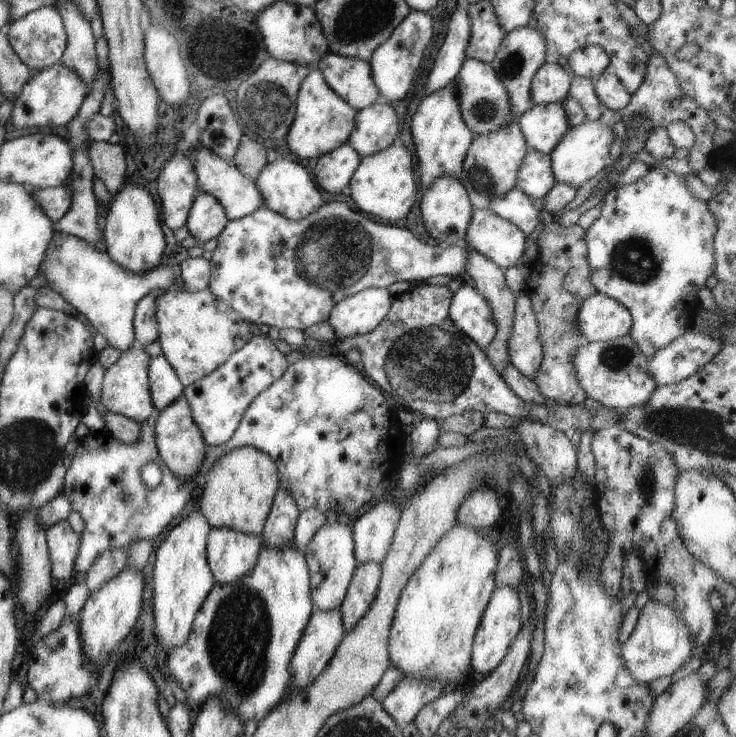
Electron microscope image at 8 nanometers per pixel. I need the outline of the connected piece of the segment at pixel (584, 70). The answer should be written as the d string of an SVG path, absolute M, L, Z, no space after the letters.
M596 45L585 46L571 52L567 56L567 71L573 74L573 77L584 77L594 80L604 71L610 68L610 61L607 54Z

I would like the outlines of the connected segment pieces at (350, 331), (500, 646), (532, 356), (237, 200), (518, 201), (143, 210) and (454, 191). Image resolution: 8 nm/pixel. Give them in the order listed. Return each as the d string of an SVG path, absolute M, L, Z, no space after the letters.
M370 287L343 298L327 316L327 324L336 336L348 338L374 330L391 306L387 287Z
M507 584L496 587L491 594L491 598L489 598L486 608L483 610L479 626L477 626L472 641L470 671L489 674L499 665L499 662L512 646L519 628L521 628L519 619L520 603L517 590L507 586Z
M524 290L513 293L513 324L511 324L511 334L507 340L507 356L512 366L515 366L521 374L533 381L535 370L539 368L542 360L542 331L537 329L537 322L531 300Z
M200 144L197 148L191 150L191 154L193 154L191 158L195 162L193 170L195 170L195 176L197 176L197 190L203 190L203 192L211 194L215 200L219 200L228 220L237 220L251 214L259 206L264 206L263 196L261 196L255 182L251 178L243 176L236 167L228 166L223 159L212 154Z
M511 188L503 196L492 200L492 203L489 204L489 210L496 216L511 222L527 236L541 225L539 210L533 207L533 201L525 192Z
M123 182L123 186L115 194L111 194L107 206L102 232L105 253L113 262L132 272L145 272L155 268L161 263L161 254L165 248L159 217L159 212L143 185Z
M439 176L425 188L421 196L421 220L429 236L437 240L440 246L449 246L462 243L471 216L471 204L465 188L459 178L453 176Z

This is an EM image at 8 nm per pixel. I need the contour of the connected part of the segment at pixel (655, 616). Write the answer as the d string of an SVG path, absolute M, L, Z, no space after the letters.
M648 600L642 606L635 628L621 646L621 658L632 678L638 682L649 683L657 678L671 676L690 659L694 645L685 622L675 608Z

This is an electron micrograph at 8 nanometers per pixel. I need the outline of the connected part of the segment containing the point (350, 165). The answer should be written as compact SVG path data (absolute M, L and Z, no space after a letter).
M349 142L325 152L315 159L311 170L317 186L329 194L340 194L343 187L350 182L355 168L359 166L360 158L361 156L349 146Z

